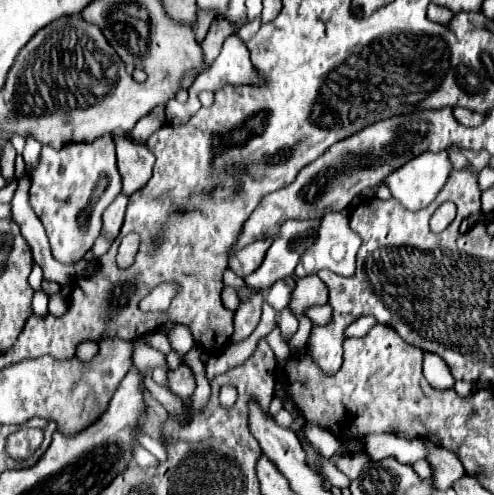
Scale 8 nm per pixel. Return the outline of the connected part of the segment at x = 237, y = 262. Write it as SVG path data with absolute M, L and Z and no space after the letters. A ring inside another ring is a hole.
M264 239L264 241L250 243L248 247L234 251L230 255L228 267L232 267L232 271L238 275L250 275L252 271L256 271L256 267L260 267L264 259L264 251L268 251L270 245L272 245L272 239Z

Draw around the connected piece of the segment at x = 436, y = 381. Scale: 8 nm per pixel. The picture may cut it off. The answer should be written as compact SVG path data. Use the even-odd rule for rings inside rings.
M424 353L424 377L432 387L438 387L440 391L444 389L454 389L454 377L448 371L448 365L432 353Z

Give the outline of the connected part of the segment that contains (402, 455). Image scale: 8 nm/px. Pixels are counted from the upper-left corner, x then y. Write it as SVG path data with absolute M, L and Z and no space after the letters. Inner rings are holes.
M364 435L360 441L364 443L368 455L376 461L394 457L402 463L414 463L418 459L424 459L426 445L422 441L408 441L396 435Z

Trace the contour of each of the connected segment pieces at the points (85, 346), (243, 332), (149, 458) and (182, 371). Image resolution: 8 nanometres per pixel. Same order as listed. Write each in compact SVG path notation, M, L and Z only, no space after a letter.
M84 341L84 343L80 343L78 349L76 349L76 357L78 357L80 361L90 361L90 359L92 359L92 349L96 349L96 347L98 347L96 341Z
M264 291L252 293L252 297L240 303L240 307L234 313L234 335L230 339L232 343L246 339L256 329L262 315L262 303L264 303Z
M140 445L134 447L134 459L136 459L136 463L140 467L150 467L150 465L156 465L158 463L158 459L152 453L148 453L144 447L140 447Z
M178 367L176 371L168 373L168 391L172 391L172 395L186 399L194 393L196 383L194 383L194 375L190 367Z

